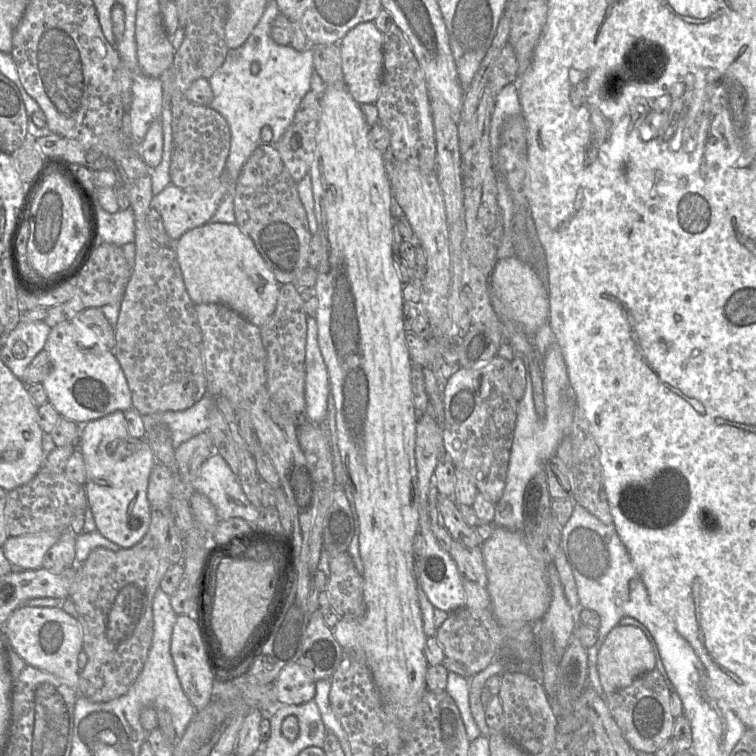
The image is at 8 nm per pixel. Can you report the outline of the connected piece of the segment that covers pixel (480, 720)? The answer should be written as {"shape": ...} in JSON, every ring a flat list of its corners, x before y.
{"shape":[[493,660,484,670,470,678,448,672,445,691,455,701,465,726,468,741,471,743,479,736,489,741,492,732,488,727,480,697,487,679,506,672,502,664]]}

